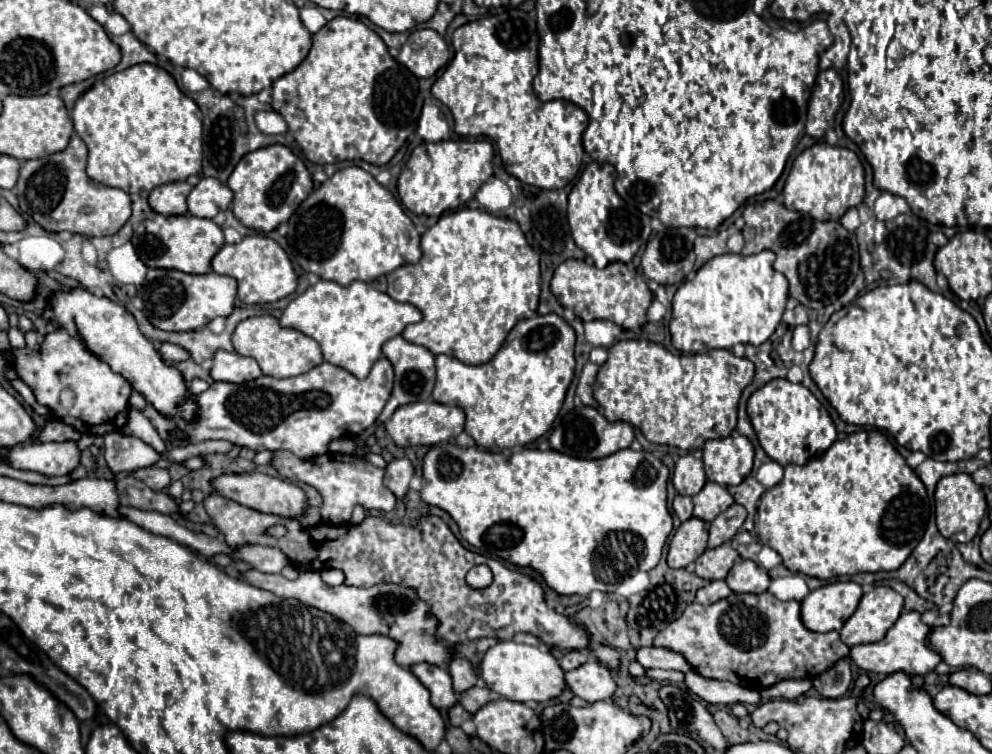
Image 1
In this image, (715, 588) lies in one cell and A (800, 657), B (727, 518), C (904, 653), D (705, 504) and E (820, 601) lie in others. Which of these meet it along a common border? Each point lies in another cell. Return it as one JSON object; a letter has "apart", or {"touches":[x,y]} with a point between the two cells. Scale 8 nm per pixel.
{"A":{"touches":[713,602]},"B":"apart","C":"apart","D":"apart","E":"apart"}

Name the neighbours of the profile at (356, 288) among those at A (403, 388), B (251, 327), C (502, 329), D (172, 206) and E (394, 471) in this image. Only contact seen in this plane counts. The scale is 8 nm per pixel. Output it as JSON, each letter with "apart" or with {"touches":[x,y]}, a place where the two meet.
{"A":{"touches":[387,340]},"B":{"touches":[304,334]},"C":{"touches":[411,304]},"D":"apart","E":"apart"}

